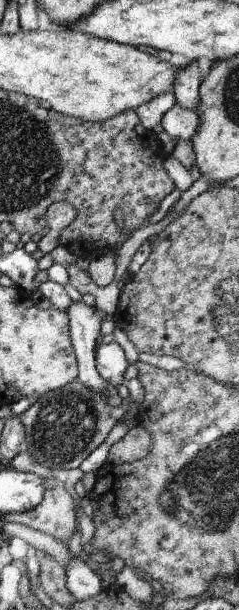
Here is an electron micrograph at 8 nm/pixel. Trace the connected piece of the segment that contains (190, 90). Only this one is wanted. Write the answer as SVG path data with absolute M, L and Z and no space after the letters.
M198 61L189 62L176 74L174 80L174 96L176 104L184 110L198 110L200 106L200 68Z

